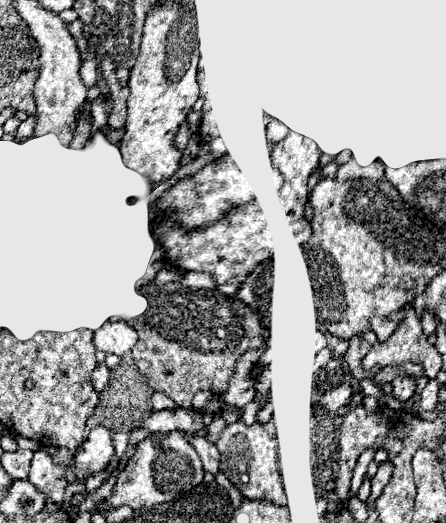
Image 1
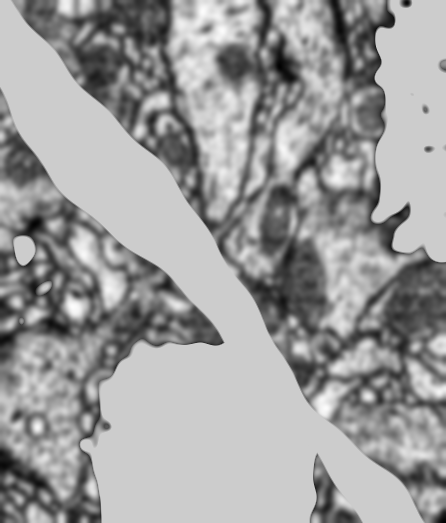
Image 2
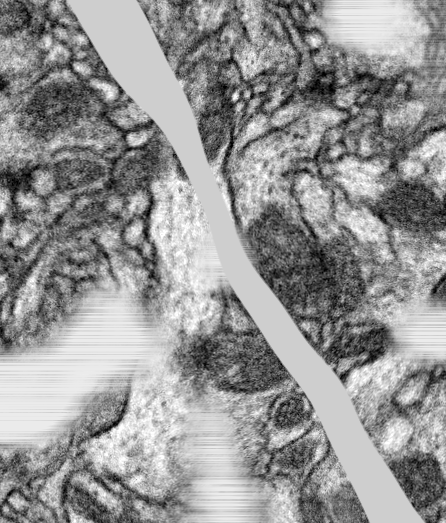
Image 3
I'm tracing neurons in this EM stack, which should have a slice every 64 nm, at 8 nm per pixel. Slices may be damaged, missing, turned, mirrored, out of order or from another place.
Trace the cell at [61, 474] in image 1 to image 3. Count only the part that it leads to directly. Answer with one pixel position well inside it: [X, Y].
[18, 504]

